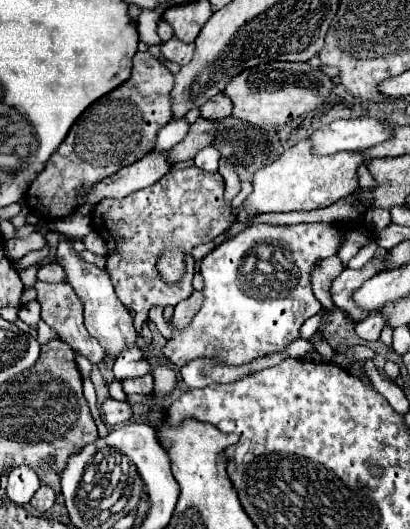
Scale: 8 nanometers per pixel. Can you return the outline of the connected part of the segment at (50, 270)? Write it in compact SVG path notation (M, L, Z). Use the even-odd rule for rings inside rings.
M49 263L49 265L39 267L37 279L47 281L47 283L65 283L67 275L65 275L65 269L59 263Z

